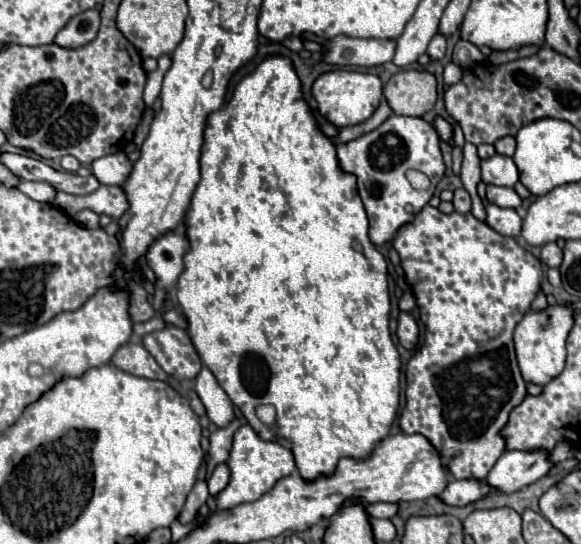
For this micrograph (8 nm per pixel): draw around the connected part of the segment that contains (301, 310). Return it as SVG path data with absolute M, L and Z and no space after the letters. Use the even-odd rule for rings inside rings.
M267 57L261 65L257 65L257 69L251 75L241 79L241 83L235 87L231 101L223 109L209 115L201 155L201 181L193 193L185 225L191 249L185 255L185 271L177 281L175 297L187 317L187 331L201 361L217 377L219 385L229 395L233 405L237 405L239 411L245 415L253 431L261 439L277 441L283 447L287 447L293 453L297 471L305 481L315 481L317 477L333 475L337 461L341 457L351 457L359 461L367 459L375 445L389 435L389 429L395 421L399 407L401 359L389 333L391 305L387 291L387 263L367 237L369 221L361 197L357 193L355 177L339 169L335 145L317 129L315 117L311 115L309 105L303 101L297 73L287 57ZM261 403L271 403L277 409L279 429L275 433L267 425L263 425L255 415L255 407Z

